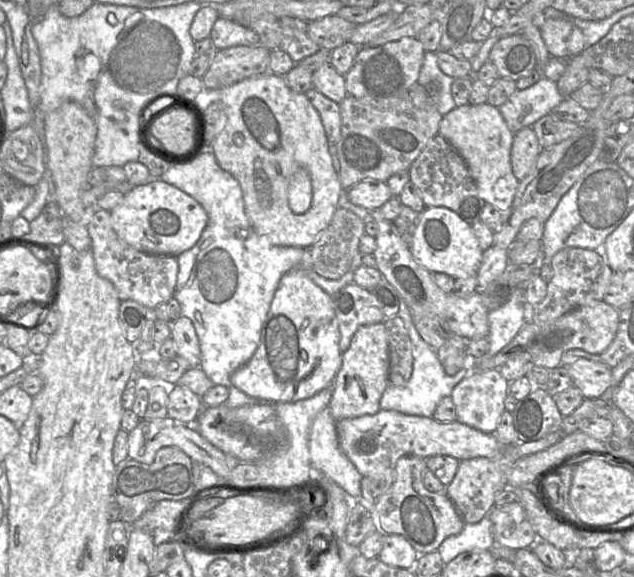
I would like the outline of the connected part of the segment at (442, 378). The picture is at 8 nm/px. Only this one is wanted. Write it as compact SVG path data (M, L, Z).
M398 295L398 316L404 321L408 331L413 354L413 371L408 383L403 387L397 387L389 383L380 399L380 409L394 410L407 415L432 417L438 403L444 397L451 396L454 387L469 375L471 369L462 368L454 375L448 375L439 361L436 350L427 344L418 333L411 316L411 310L405 300Z

